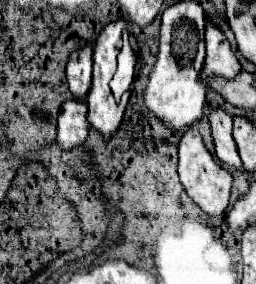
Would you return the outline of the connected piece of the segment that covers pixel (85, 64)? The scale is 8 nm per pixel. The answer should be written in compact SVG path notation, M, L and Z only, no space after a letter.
M85 44L81 50L73 52L67 62L67 84L77 100L83 100L89 94L91 68L93 68L93 48Z

